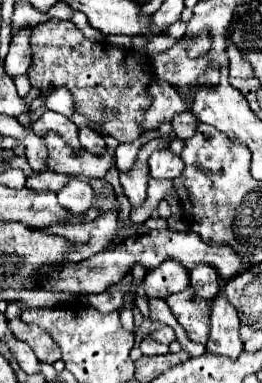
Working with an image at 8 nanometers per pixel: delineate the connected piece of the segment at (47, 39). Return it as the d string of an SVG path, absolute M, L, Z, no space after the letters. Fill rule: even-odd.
M51 19L31 29L33 59L27 69L31 86L47 95L53 87L67 85L75 101L79 101L79 113L85 117L97 117L103 121L103 133L129 143L141 135L143 111L149 109L151 97L147 86L155 81L151 57L139 55L133 47L115 47L111 43L95 43L83 37L83 33L71 21ZM103 109L117 111L119 117L105 119Z

